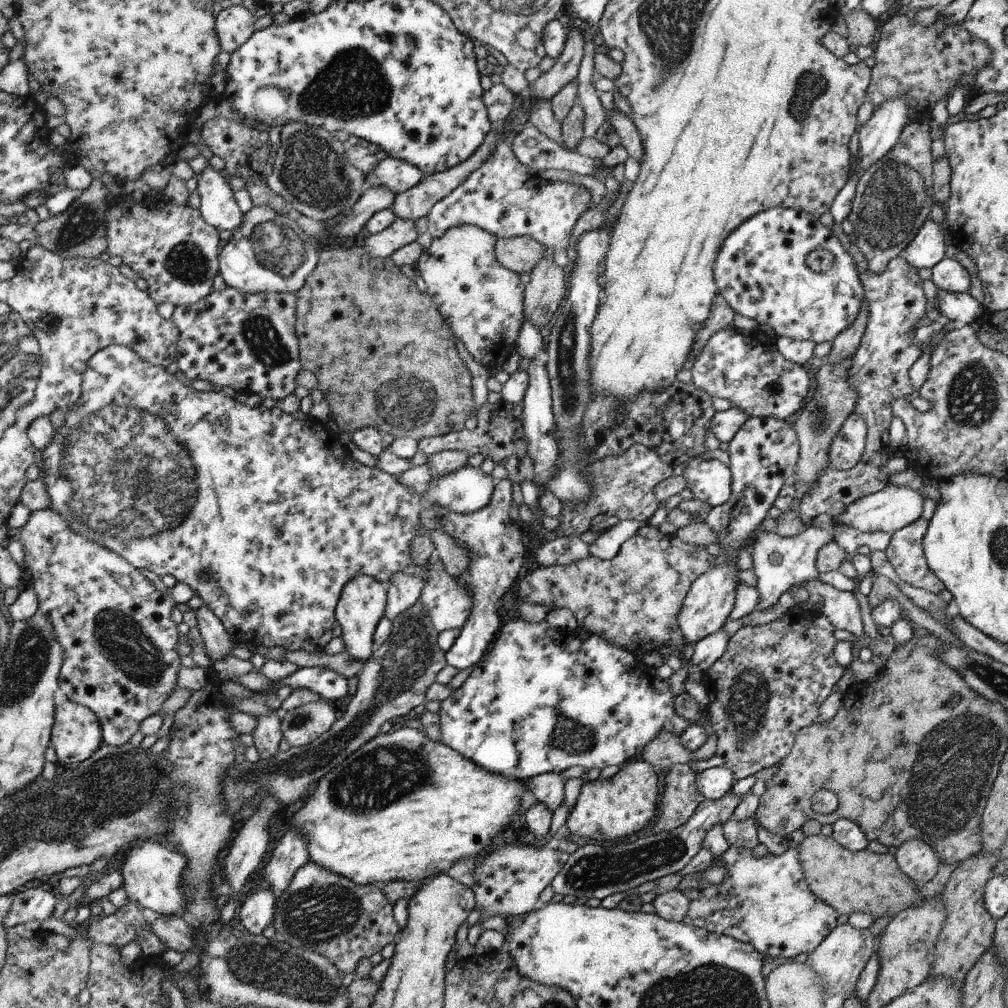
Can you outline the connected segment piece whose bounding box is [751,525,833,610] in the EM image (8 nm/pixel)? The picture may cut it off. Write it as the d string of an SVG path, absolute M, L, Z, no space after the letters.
M762 525L756 530L753 538L753 568L757 578L759 601L755 610L772 608L778 604L778 599L794 585L804 581L818 579L820 574L816 568L817 554L820 548L833 540L833 532L825 528L810 525L802 532L789 537L781 537L778 533L764 531Z

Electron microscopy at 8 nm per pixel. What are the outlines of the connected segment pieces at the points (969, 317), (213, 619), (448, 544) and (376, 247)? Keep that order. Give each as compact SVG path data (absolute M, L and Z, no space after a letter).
M938 290L939 308L941 314L949 320L957 320L960 325L975 325L982 316L987 313L974 297L966 293L951 293Z
M202 605L196 611L197 626L208 651L211 664L218 666L221 664L221 659L226 658L235 644L231 641L229 632L223 622L210 608Z
M442 529L430 534L434 543L437 556L440 558L442 566L452 575L458 576L463 573L469 565L469 554L456 541L448 536Z
M397 218L386 230L365 239L366 250L373 258L390 257L399 248L416 241L418 230L412 219Z

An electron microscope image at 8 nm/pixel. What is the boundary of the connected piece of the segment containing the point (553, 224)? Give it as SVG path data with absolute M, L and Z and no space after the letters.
M516 95L515 99L514 110L502 122L509 126L509 130L499 139L496 150L458 188L434 204L427 214L427 232L435 239L449 228L466 223L491 232L498 239L528 235L550 250L556 265L565 267L570 261L566 247L572 229L578 218L590 208L590 193L581 184L548 183L539 173L526 175L527 166L516 158L511 147L514 137L528 123L528 116L523 112L523 96Z

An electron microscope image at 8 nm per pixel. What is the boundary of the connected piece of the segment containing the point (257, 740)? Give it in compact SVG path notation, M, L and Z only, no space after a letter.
M274 710L270 716L260 716L257 718L256 728L252 732L254 747L260 759L273 759L278 757L278 746L283 738L281 720L281 710Z

